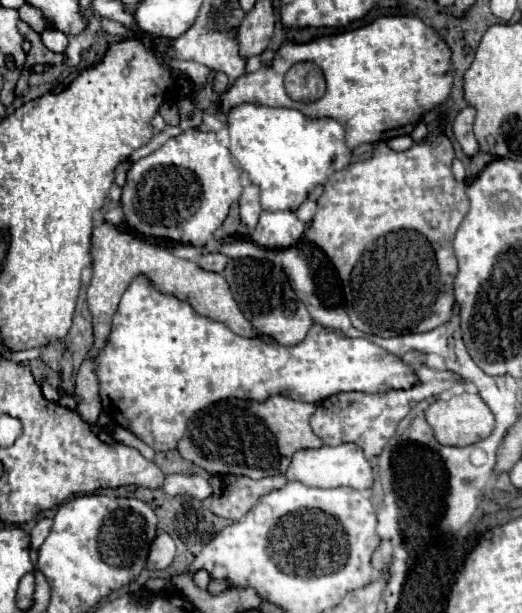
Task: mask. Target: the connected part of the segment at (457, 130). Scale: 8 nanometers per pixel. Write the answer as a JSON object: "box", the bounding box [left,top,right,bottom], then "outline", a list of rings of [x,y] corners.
{"box":[452,106,480,156],"outline":[[[466,106],[466,108],[464,108],[464,110],[462,110],[458,116],[456,116],[454,126],[452,126],[454,136],[456,136],[456,140],[460,142],[462,152],[464,152],[466,156],[474,156],[474,154],[478,154],[478,152],[480,152],[478,140],[476,140],[474,132],[472,132],[474,114],[476,114],[476,110],[474,110],[472,106]]]}

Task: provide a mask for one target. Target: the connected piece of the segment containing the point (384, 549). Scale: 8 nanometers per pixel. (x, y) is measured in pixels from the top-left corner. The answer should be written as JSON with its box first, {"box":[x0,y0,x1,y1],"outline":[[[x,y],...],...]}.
{"box":[372,540,394,568],"outline":[[[384,540],[384,542],[376,548],[376,552],[374,552],[374,556],[372,556],[374,568],[384,568],[384,566],[388,566],[390,560],[392,560],[392,552],[394,552],[392,542],[390,542],[390,540]]]}

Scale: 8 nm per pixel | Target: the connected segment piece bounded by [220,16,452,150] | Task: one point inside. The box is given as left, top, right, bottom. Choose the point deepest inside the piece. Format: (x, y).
(381, 79)

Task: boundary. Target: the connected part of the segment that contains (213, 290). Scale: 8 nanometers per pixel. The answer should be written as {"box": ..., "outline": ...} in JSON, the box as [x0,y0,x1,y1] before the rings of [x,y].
{"box":[74,224,258,422],"outline":[[[100,224],[98,228],[94,228],[90,254],[92,254],[94,276],[88,286],[88,308],[92,312],[94,344],[78,370],[76,390],[74,390],[76,398],[78,398],[76,410],[82,416],[82,420],[86,420],[86,422],[90,422],[90,406],[100,406],[98,376],[96,376],[98,352],[106,346],[106,340],[110,336],[110,320],[118,308],[122,292],[126,292],[126,288],[130,286],[130,280],[134,280],[134,276],[140,276],[140,274],[150,276],[150,282],[154,284],[154,288],[158,288],[158,292],[174,294],[174,296],[178,296],[178,300],[186,300],[200,316],[206,316],[210,320],[218,320],[218,322],[226,324],[234,334],[258,336],[258,332],[252,328],[252,324],[242,316],[224,276],[216,274],[216,272],[206,272],[200,266],[196,266],[194,262],[174,256],[168,246],[156,246],[142,238],[136,238],[130,232],[120,232],[116,226]]]}

